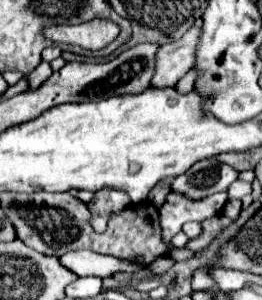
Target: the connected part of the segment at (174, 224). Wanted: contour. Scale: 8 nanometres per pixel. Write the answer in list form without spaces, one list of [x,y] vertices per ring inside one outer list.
[[[174,191],[168,193],[164,205],[160,207],[160,221],[162,221],[162,233],[164,239],[170,243],[170,239],[182,229],[186,221],[204,221],[214,215],[218,215],[228,199],[228,193],[216,193],[202,199],[190,199],[184,195],[178,195]]]

